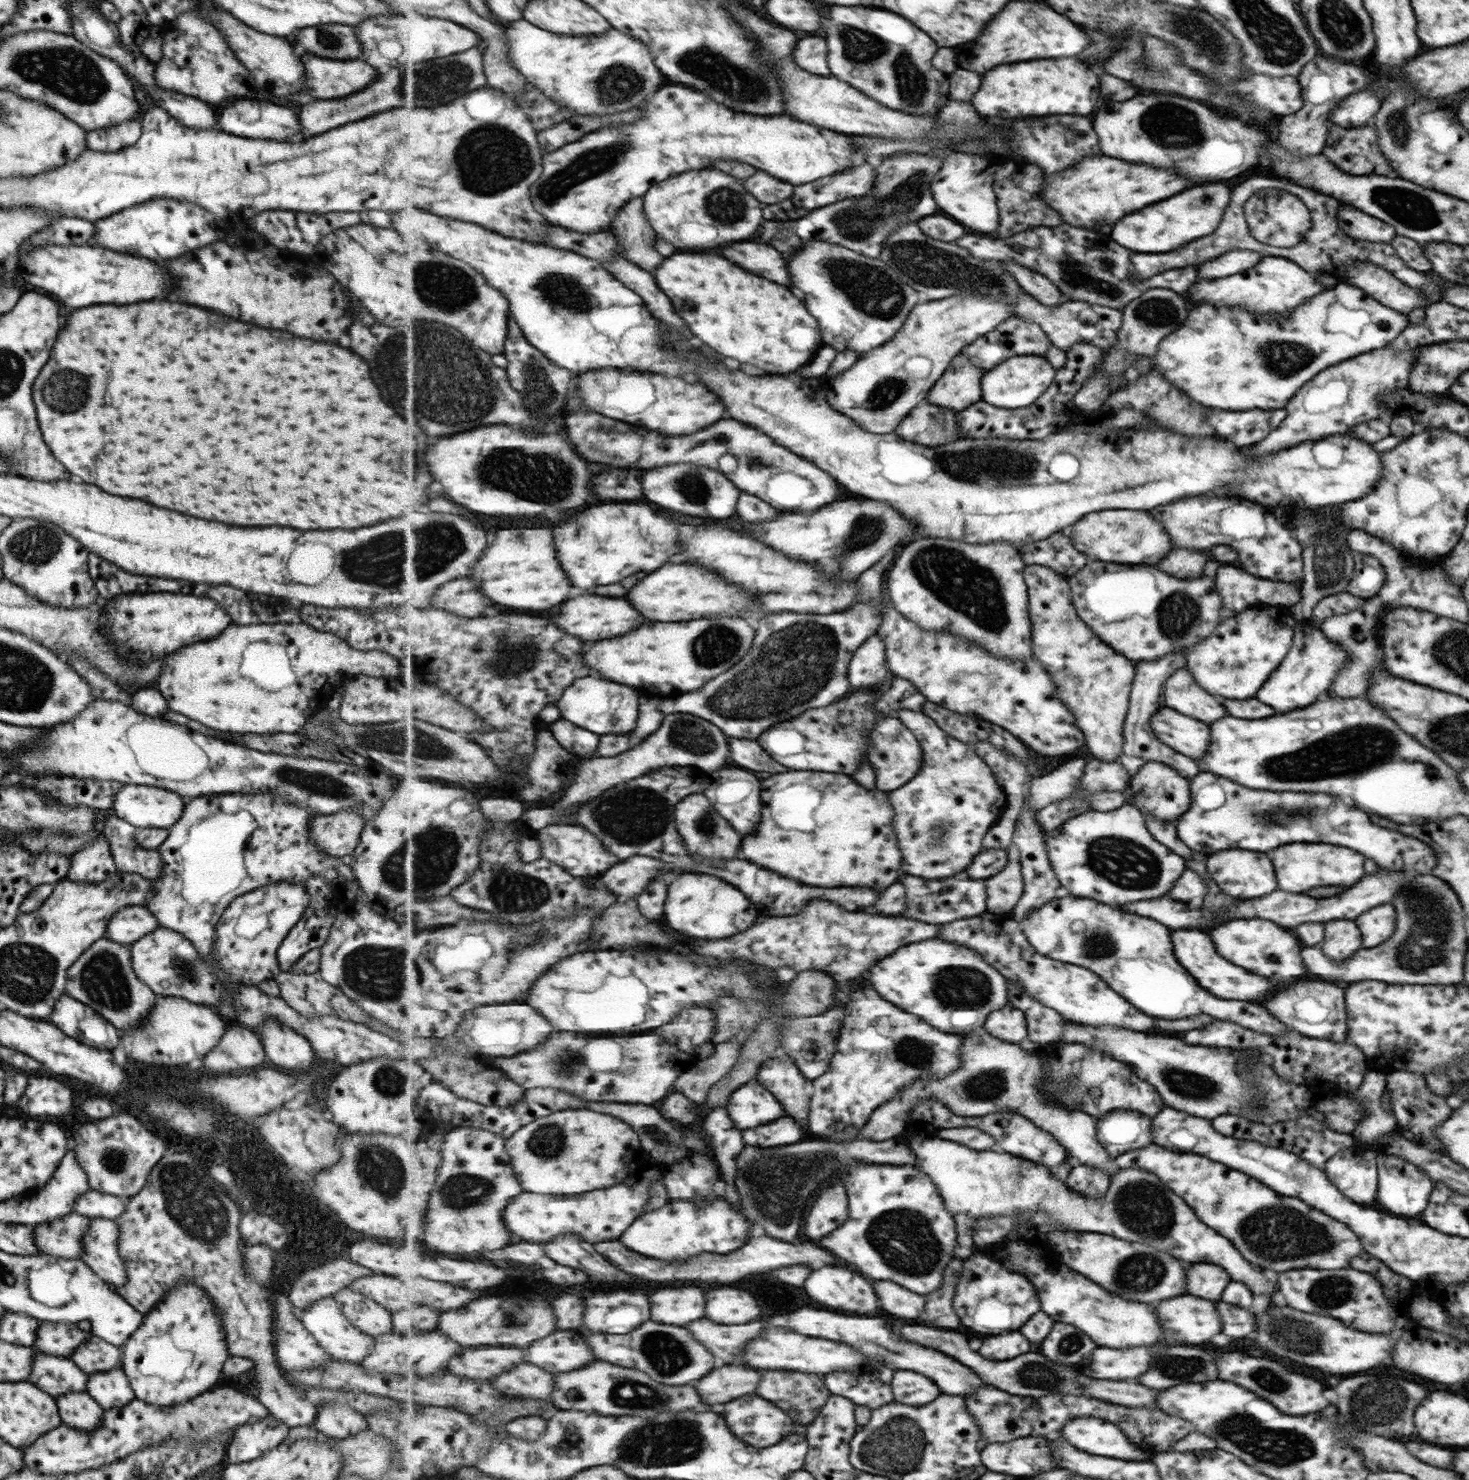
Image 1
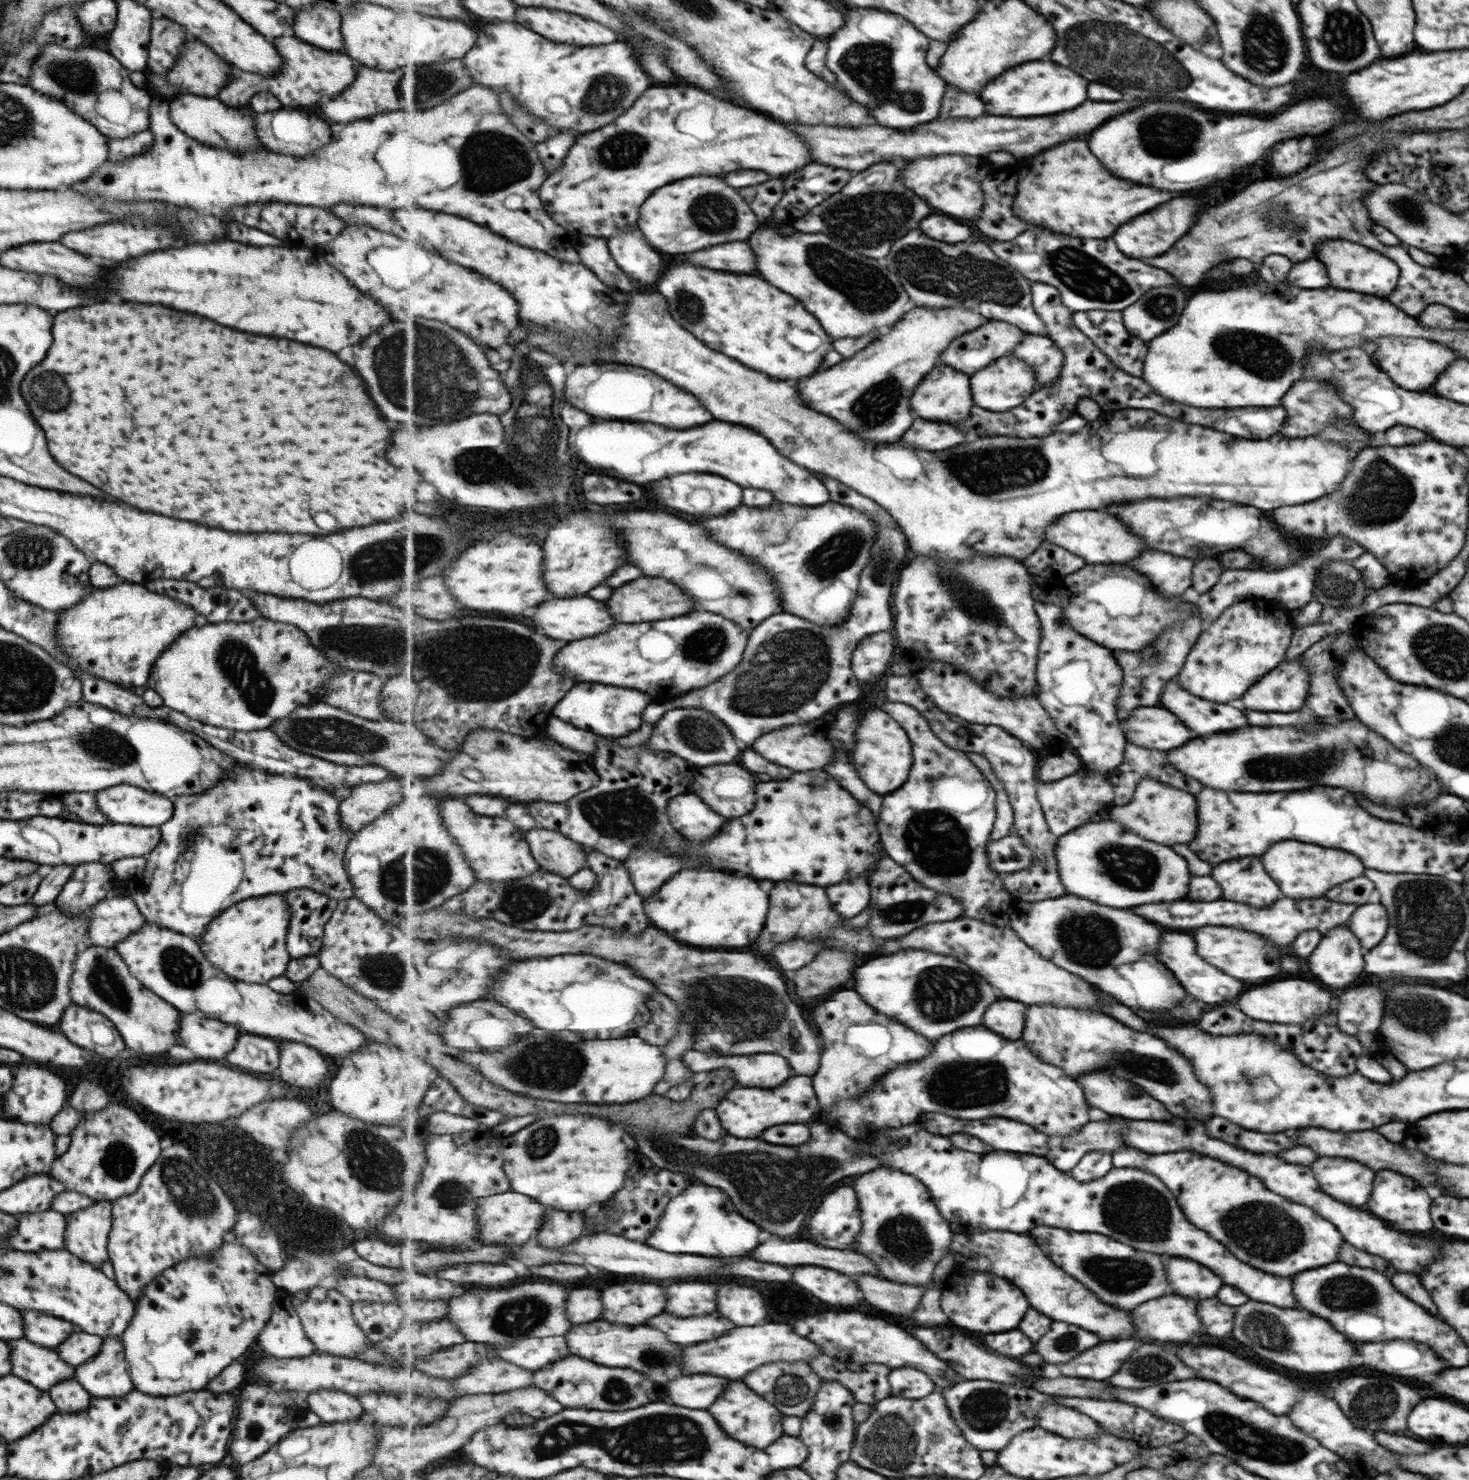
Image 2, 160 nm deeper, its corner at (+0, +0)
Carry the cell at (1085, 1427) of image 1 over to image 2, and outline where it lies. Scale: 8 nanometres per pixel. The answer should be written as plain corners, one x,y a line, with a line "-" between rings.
1059,1403
1045,1405
1037,1413
1036,1419
1041,1420
1041,1428
1057,1432
1065,1438
1091,1438
1101,1432
1101,1428
1089,1416

